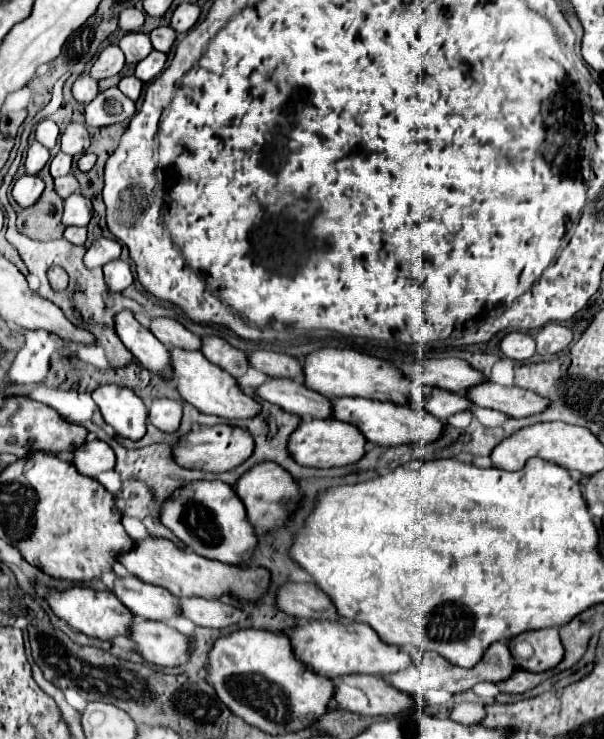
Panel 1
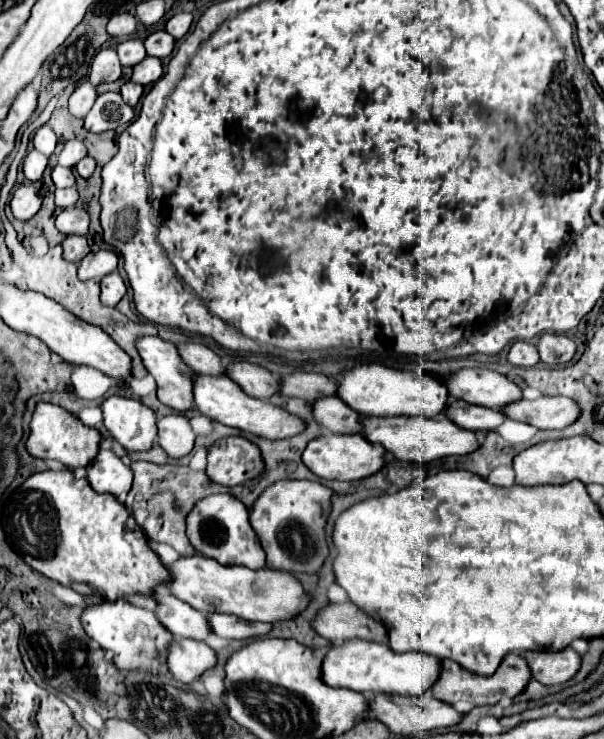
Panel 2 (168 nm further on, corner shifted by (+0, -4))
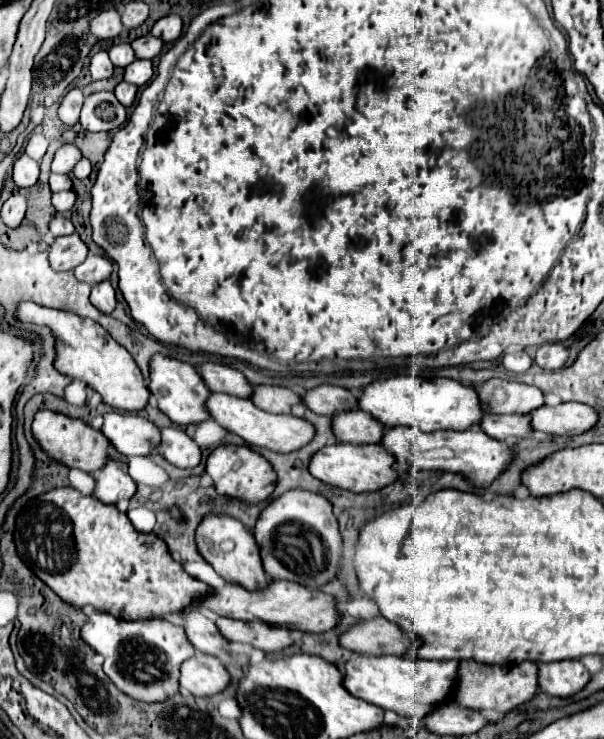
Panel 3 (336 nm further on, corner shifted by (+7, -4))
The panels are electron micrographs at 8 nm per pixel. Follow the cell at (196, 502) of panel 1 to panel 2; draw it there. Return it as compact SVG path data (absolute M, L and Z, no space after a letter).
M213 494L199 500L187 516L187 538L201 556L213 558L223 566L243 564L251 570L265 566L261 542L249 524L249 510L231 494Z

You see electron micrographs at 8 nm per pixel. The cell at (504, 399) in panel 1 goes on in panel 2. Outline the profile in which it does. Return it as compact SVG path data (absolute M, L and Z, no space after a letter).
M543 396L539 400L519 400L503 408L505 416L541 430L563 430L579 418L579 404L565 396Z

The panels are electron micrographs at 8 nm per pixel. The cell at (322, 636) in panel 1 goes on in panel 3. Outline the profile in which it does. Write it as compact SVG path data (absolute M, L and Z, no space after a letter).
M356 656L340 666L342 682L348 692L354 696L380 706L382 710L392 710L404 718L422 722L436 704L444 702L450 696L450 690L456 682L456 660L422 660L406 656Z

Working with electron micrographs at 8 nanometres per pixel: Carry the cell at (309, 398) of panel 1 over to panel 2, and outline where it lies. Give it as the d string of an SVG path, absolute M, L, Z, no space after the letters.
M337 396L313 402L315 420L333 434L361 434L361 414L351 410Z

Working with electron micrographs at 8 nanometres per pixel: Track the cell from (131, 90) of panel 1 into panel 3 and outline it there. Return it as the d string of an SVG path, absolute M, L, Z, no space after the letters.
M120 82L116 88L114 88L114 94L116 94L116 98L126 106L126 108L130 108L132 106L132 102L134 102L134 98L136 98L136 86L132 86L132 84L128 84L128 82Z

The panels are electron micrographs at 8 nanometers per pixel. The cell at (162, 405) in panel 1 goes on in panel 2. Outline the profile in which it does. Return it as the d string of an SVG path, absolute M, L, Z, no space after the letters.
M171 414L157 420L159 428L159 446L169 454L169 458L187 456L193 450L195 434L187 416Z

